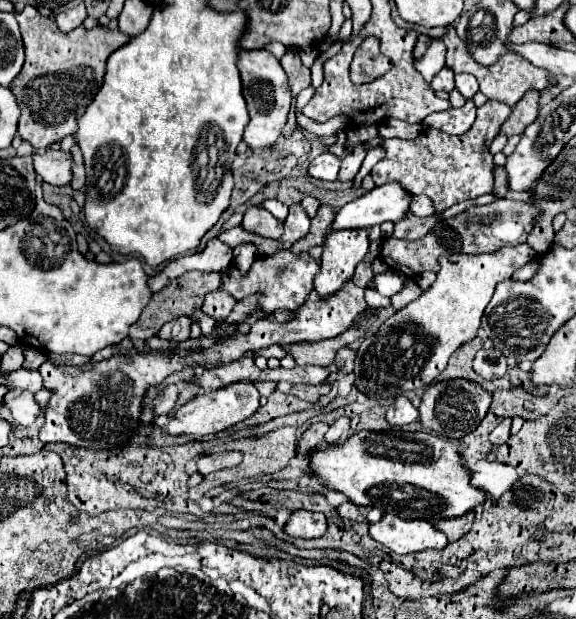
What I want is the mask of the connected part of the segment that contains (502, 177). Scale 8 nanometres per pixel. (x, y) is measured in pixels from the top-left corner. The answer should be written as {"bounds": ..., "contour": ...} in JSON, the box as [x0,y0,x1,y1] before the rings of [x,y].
{"bounds":[492,166,508,199],"contour":[[[495,166],[494,170],[495,187],[492,192],[498,199],[504,198],[508,192],[508,182],[506,171],[503,166]]]}

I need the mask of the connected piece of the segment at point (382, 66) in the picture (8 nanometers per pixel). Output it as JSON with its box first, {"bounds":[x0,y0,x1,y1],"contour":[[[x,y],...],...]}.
{"bounds":[350,36,390,84],"contour":[[[372,36],[364,38],[362,44],[356,48],[350,64],[350,80],[354,84],[372,82],[390,70],[390,60],[384,54],[380,54],[378,48],[380,42]]]}

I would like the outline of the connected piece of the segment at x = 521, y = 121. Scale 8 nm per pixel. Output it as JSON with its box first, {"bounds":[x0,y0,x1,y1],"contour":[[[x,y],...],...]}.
{"bounds":[500,92,540,136],"contour":[[[526,92],[522,100],[512,108],[512,114],[508,116],[508,120],[500,126],[500,134],[506,134],[506,136],[522,134],[526,126],[530,126],[538,116],[538,98],[540,98],[538,92]]]}

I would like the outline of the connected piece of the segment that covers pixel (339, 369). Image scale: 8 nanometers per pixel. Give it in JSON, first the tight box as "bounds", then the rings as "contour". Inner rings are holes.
{"bounds":[328,348,356,382],"contour":[[[340,348],[340,352],[336,352],[336,360],[334,360],[334,370],[336,372],[332,372],[330,374],[330,378],[328,378],[328,382],[336,382],[336,380],[340,380],[342,376],[346,376],[346,374],[350,374],[352,372],[352,368],[354,368],[354,358],[356,358],[356,350],[352,350],[352,348]]]}

